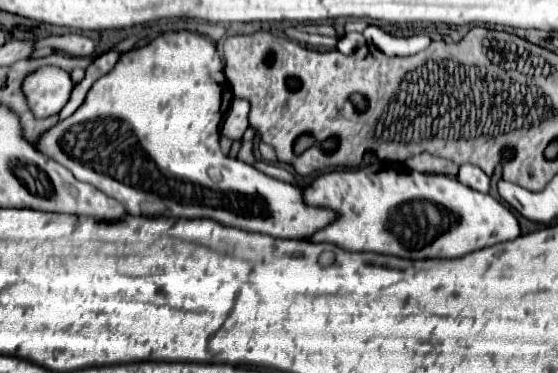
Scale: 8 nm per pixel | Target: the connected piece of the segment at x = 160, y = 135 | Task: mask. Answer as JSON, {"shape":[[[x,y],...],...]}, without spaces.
{"shape":[[[168,32],[168,34],[160,34],[156,40],[152,40],[144,48],[130,50],[130,52],[122,54],[122,62],[118,62],[118,66],[114,66],[114,70],[110,74],[106,74],[98,82],[94,82],[94,86],[90,88],[90,94],[86,96],[86,102],[76,110],[76,114],[72,114],[64,122],[58,122],[52,130],[48,130],[38,140],[36,146],[38,146],[38,150],[44,150],[44,154],[48,154],[56,162],[60,162],[62,166],[70,168],[78,180],[96,186],[100,192],[108,194],[110,198],[116,198],[126,208],[126,212],[134,214],[134,216],[136,214],[166,214],[166,216],[176,216],[176,218],[214,218],[214,220],[222,222],[224,226],[238,226],[238,228],[244,228],[250,232],[270,234],[276,238],[298,238],[298,240],[310,238],[316,232],[320,232],[322,228],[330,226],[338,218],[338,214],[330,208],[326,210],[324,206],[308,206],[304,202],[304,188],[270,178],[270,176],[258,172],[254,166],[244,164],[240,160],[232,160],[222,154],[220,144],[218,144],[218,134],[220,134],[220,122],[222,122],[226,110],[230,108],[230,102],[232,102],[232,90],[230,90],[230,86],[226,86],[222,60],[218,56],[214,42],[208,40],[206,36],[194,34],[194,32]]]}

